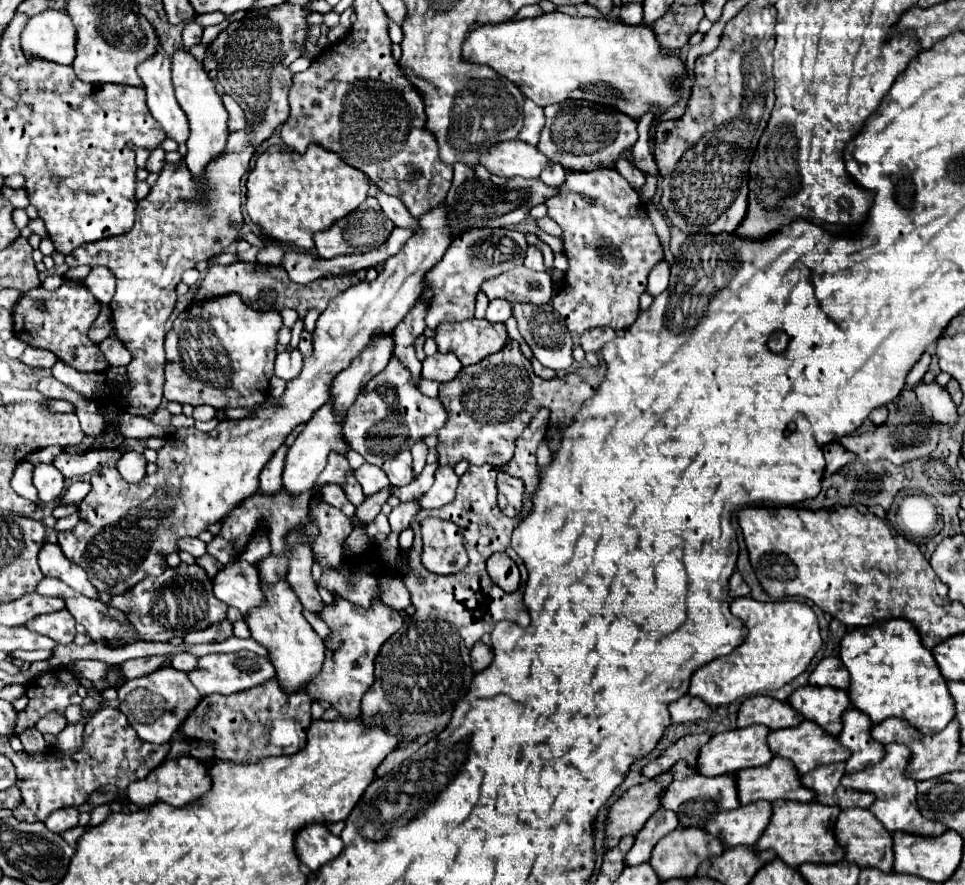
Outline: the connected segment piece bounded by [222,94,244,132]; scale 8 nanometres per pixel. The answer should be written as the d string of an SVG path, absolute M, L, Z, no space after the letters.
M224 94L222 100L224 100L224 106L228 110L228 130L230 132L242 130L244 128L244 112L242 112L242 108L228 94Z

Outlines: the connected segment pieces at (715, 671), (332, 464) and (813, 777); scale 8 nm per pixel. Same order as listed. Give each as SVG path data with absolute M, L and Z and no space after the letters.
M746 596L732 600L730 612L748 628L744 644L738 646L730 656L716 658L704 668L696 670L690 680L688 694L702 698L708 706L724 706L744 696L782 688L808 668L810 660L822 646L816 614L808 604L792 600L756 602Z
M330 454L330 458L328 458L328 464L326 464L326 468L322 470L322 474L318 476L316 485L320 486L320 484L326 484L326 482L334 482L334 484L342 486L342 484L344 484L344 478L346 478L346 472L348 472L348 470L350 470L350 464L348 464L348 460L346 460L344 456Z
M836 762L832 766L820 766L802 776L802 784L816 792L816 800L828 806L840 808L868 808L876 798L872 794L864 794L858 790L848 790L840 786L840 778L844 776L844 762Z

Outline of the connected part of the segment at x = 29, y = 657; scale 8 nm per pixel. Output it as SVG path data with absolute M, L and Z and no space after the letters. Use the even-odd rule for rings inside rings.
M34 650L34 652L12 652L10 658L14 662L36 662L36 660L48 660L52 658L52 650Z

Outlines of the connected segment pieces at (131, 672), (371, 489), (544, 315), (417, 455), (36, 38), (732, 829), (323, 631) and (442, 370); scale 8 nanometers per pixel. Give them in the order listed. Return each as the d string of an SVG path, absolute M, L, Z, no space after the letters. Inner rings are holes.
M146 656L136 660L126 660L120 664L120 674L124 674L124 680L142 678L144 674L152 674L152 670L158 670L164 664L166 656Z
M366 462L358 470L354 470L354 476L360 482L360 486L362 486L362 490L364 490L366 496L370 496L370 494L374 494L380 488L384 488L384 486L390 484L388 476L378 466L372 466L372 464L366 464Z
M516 304L512 306L512 316L518 320L518 330L526 344L532 348L534 358L554 370L566 370L572 366L572 340L568 334L568 328L564 326L564 320L552 306L532 306L532 304Z
M420 440L416 442L416 446L412 446L412 456L414 456L414 476L418 476L422 472L422 468L426 466L426 454L428 454L428 446Z
M44 10L28 20L20 46L28 60L44 58L70 66L76 56L76 30L66 12Z
M752 802L736 810L722 810L716 814L706 830L730 846L754 846L766 830L772 816L770 802Z
M303 610L304 617L308 620L315 632L324 640L330 633L328 625L316 614Z
M436 352L434 356L422 362L422 378L434 380L434 382L450 382L452 378L458 376L460 370L462 370L462 364L454 354Z

